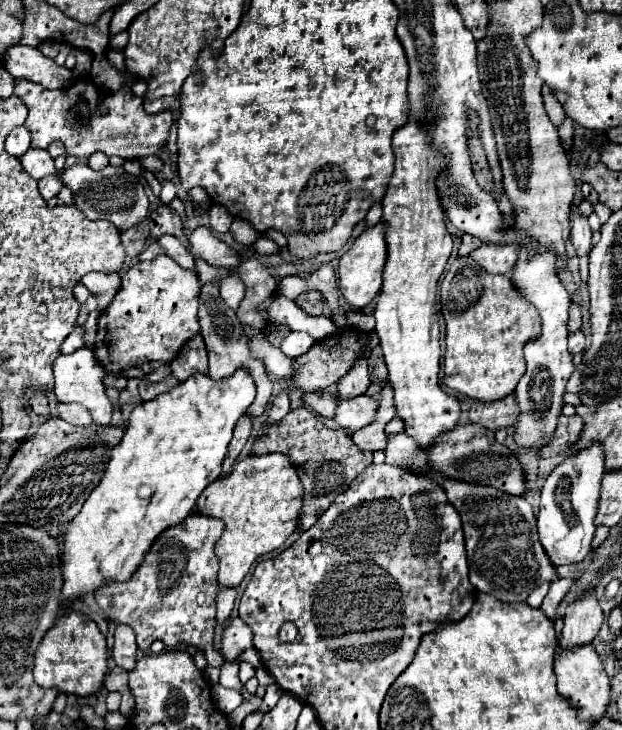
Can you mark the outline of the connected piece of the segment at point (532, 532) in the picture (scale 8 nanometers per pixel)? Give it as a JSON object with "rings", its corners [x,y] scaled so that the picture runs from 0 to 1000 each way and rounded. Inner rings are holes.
{"rings":[[[701,655],[701,660],[717,671],[723,690],[743,710],[746,734],[752,742],[756,797],[768,811],[791,814],[807,825],[842,825],[868,800],[897,795],[897,786],[865,740],[855,693],[839,679],[733,658]]]}

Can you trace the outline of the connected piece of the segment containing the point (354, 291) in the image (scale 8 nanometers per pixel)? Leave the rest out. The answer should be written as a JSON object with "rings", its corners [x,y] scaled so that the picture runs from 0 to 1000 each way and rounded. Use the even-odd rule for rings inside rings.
{"rings":[[[608,307],[601,312],[588,312],[569,329],[569,337],[547,353],[543,397],[563,419],[585,422],[588,416],[595,416],[605,408],[605,403],[611,400],[611,389],[614,389],[617,359],[621,359],[621,326],[617,326],[617,310]]]}

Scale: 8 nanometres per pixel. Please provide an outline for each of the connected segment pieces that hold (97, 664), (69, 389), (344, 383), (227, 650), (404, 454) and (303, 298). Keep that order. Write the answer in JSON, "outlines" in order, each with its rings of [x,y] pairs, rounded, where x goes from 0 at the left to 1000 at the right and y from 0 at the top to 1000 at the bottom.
{"outlines":[[[[109,836],[103,844],[93,844],[90,855],[68,874],[55,899],[55,929],[68,942],[93,942],[103,951],[119,951],[119,953],[154,953],[167,942],[167,926],[174,923],[174,888],[170,885],[174,885],[170,874],[141,844]]],[[[129,477],[119,485],[93,488],[93,493],[87,496],[87,518],[90,518],[87,537],[96,551],[132,553],[148,564],[148,573],[154,581],[177,581],[180,551],[167,540],[167,504],[158,501],[145,477]]],[[[582,490],[576,493],[576,499],[543,521],[543,537],[547,537],[547,548],[563,548],[572,542],[588,540],[592,529],[595,529],[595,504],[592,504],[592,493]]],[[[376,847],[373,855],[363,858],[363,863],[360,863],[360,868],[357,868],[354,893],[357,893],[360,904],[379,907],[379,901],[383,901],[392,890],[405,888],[405,874],[408,874],[405,863],[402,863],[395,855],[389,855],[386,847]]],[[[650,592],[624,597],[624,611],[617,619],[621,619],[621,636],[637,636],[646,641],[685,636],[685,622]]],[[[498,397],[498,400],[489,400],[476,408],[476,416],[495,430],[495,433],[514,433],[521,430],[521,414],[518,414],[518,405],[514,400],[508,397]]]]}

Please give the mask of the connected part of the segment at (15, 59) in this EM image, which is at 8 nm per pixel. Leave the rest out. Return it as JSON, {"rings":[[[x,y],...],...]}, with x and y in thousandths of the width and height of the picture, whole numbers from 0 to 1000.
{"rings":[[[26,60],[23,66],[16,66],[16,71],[10,71],[6,93],[23,107],[42,107],[80,123],[109,121],[119,112],[116,96],[93,90],[87,82],[68,77],[68,71],[51,63]]]}

